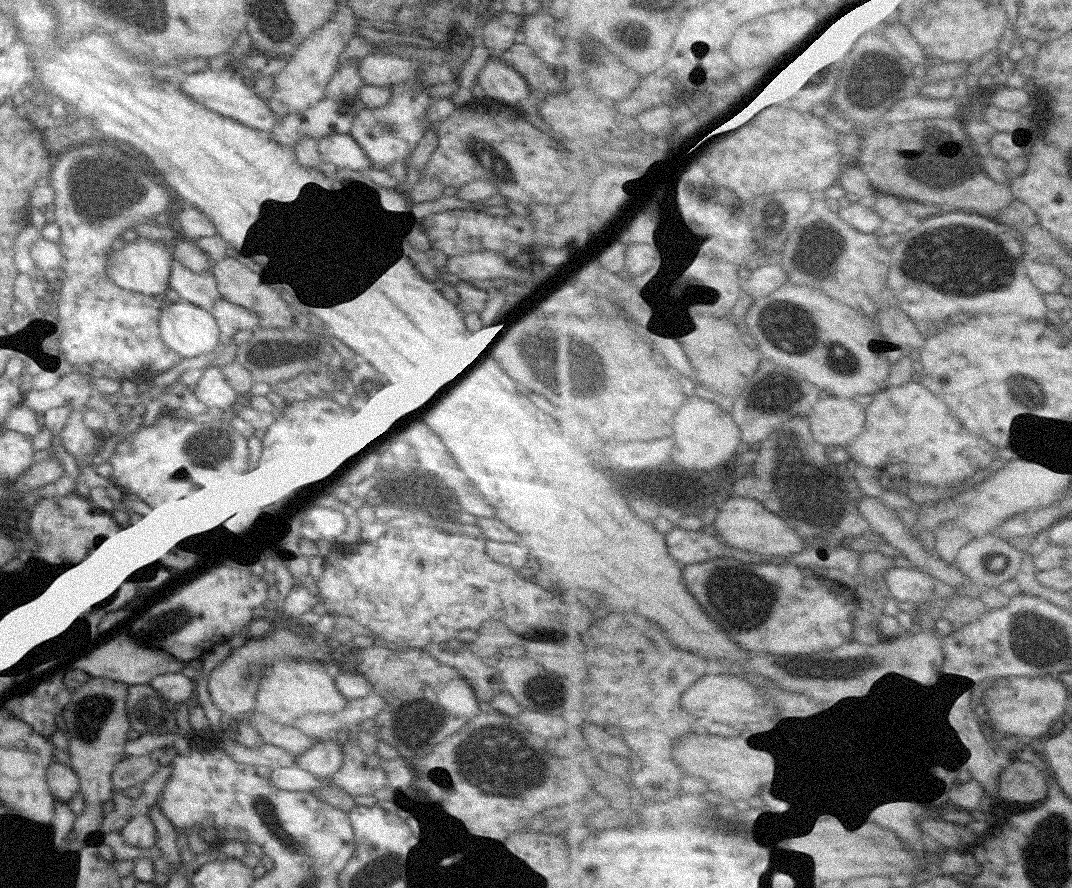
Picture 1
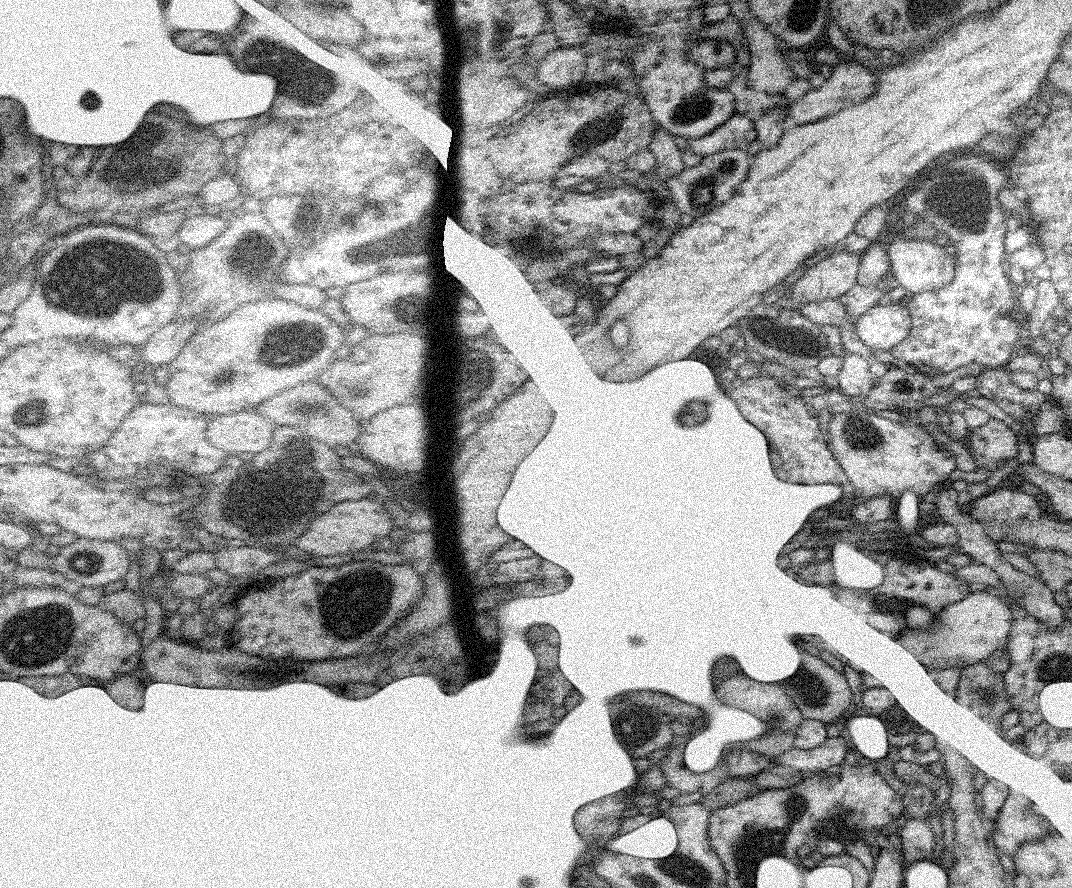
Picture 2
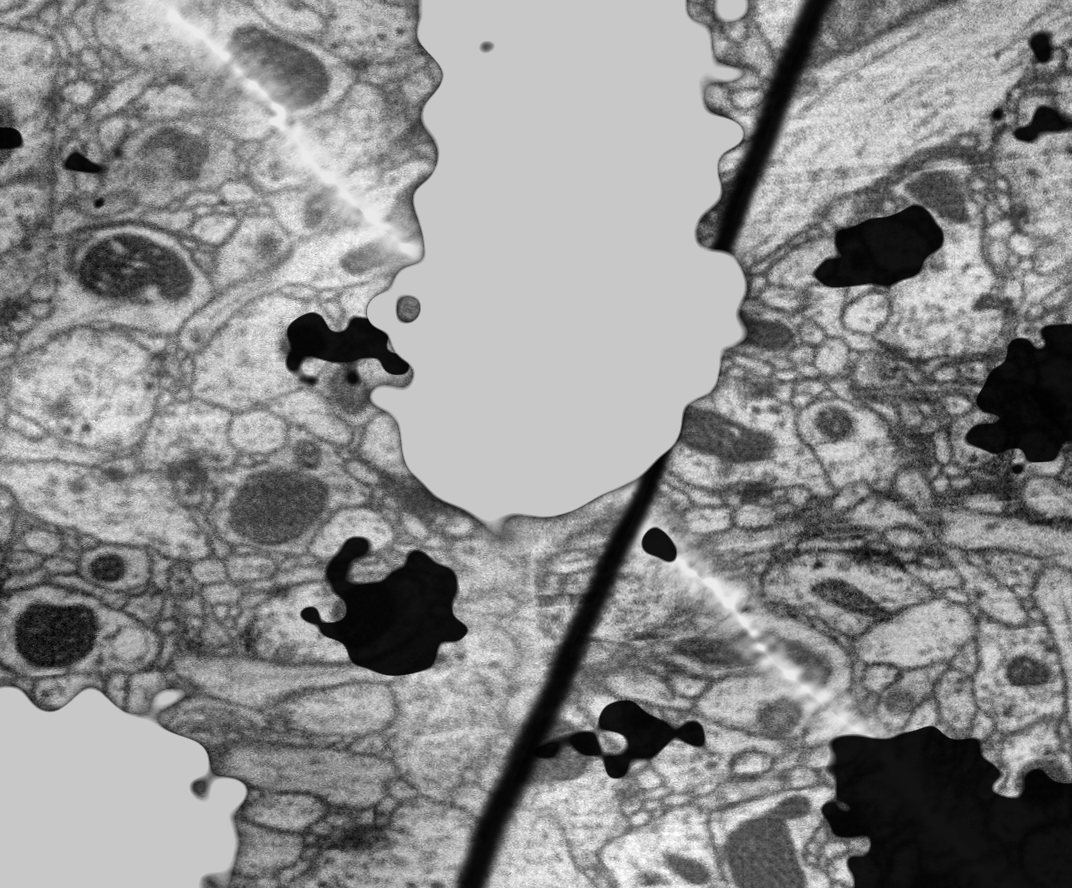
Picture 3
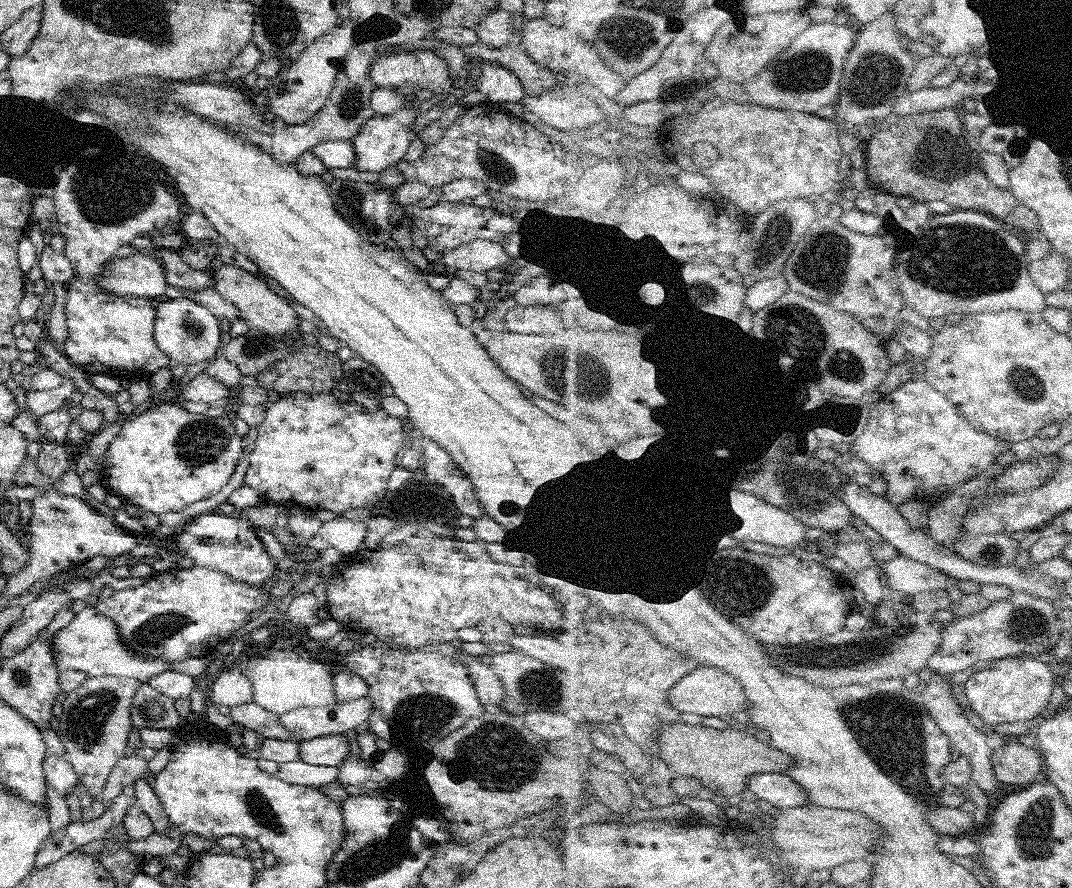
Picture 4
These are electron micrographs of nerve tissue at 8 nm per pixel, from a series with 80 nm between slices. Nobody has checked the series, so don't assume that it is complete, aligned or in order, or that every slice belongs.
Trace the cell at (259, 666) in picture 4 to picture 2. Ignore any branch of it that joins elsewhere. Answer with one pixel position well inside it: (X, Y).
(745, 703)

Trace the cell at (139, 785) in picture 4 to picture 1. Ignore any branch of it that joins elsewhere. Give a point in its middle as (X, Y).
(165, 835)

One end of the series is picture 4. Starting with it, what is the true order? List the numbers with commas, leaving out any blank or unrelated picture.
4, 1, 2, 3

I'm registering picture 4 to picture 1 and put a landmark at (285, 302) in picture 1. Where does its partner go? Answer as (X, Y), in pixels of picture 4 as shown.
(281, 299)

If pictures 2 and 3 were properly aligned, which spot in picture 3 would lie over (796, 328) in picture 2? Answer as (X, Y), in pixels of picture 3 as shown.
(771, 320)

